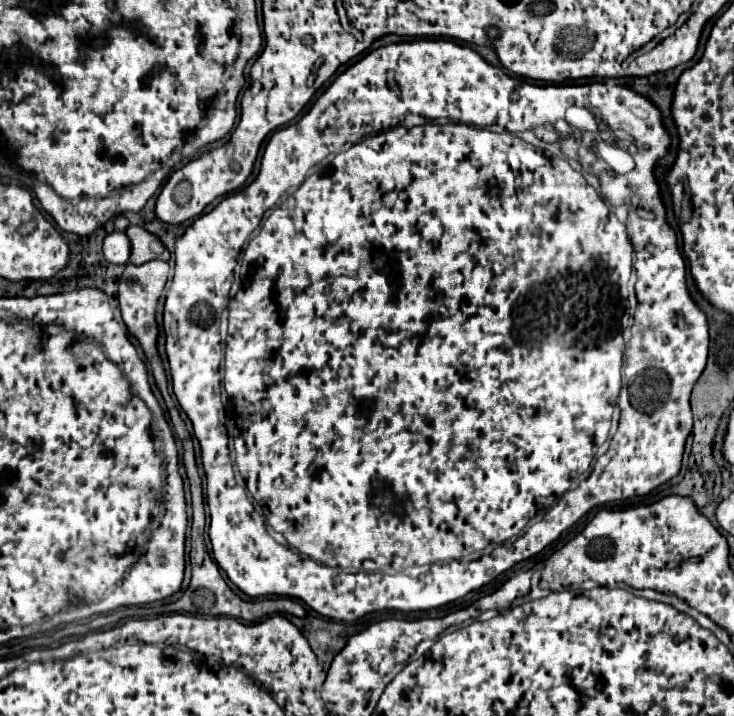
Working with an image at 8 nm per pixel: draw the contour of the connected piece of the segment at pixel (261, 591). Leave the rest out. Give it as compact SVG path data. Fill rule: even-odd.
M428 39L394 43L394 45L386 45L386 47L380 47L380 49L370 51L368 55L364 55L362 59L358 59L354 65L350 65L344 73L340 73L340 75L334 79L334 83L332 83L332 85L330 85L330 87L328 87L328 89L326 89L326 91L314 101L314 105L308 109L308 113L306 113L298 123L294 123L294 125L290 125L290 127L284 127L284 129L280 129L278 133L274 133L274 135L270 137L270 141L266 143L266 151L264 151L264 157L262 157L262 165L260 165L260 173L258 173L258 177L256 177L248 187L244 187L242 191L238 191L238 193L228 195L226 199L222 199L222 201L220 201L210 213L200 215L200 217L198 217L198 219L196 219L196 221L184 231L184 235L178 239L176 249L174 249L176 271L174 271L174 279L172 279L170 291L168 291L168 295L166 295L166 303L164 303L164 321L162 321L162 325L164 325L164 333L166 333L166 357L168 357L168 365L170 365L170 375L172 375L174 395L176 395L176 399L178 399L182 411L184 411L184 413L188 415L188 419L192 421L194 435L196 435L196 439L198 439L198 443L200 443L200 449L202 449L202 465L204 465L204 473L206 473L206 501L208 501L208 509L210 509L210 531L208 531L208 533L210 533L210 541L212 541L212 547L214 547L214 559L216 559L216 563L220 565L220 569L224 569L224 573L228 575L228 579L230 579L230 581L232 581L242 593L246 593L248 597L280 595L280 597L302 599L308 607L312 607L312 609L314 609L316 613L320 613L322 617L342 622L355 622L356 619L364 617L366 613L384 611L384 609L398 609L398 611L428 611L428 609L436 609L436 607L442 607L442 605L446 605L446 603L452 603L452 601L464 597L466 593L470 593L470 591L474 591L474 589L480 589L482 585L490 583L492 579L496 579L500 573L504 573L506 569L510 569L510 567L516 565L518 561L524 561L524 559L528 559L528 557L540 553L546 545L550 545L552 541L556 541L556 539L560 537L562 531L566 531L570 525L574 525L574 523L576 523L582 515L586 515L592 507L602 505L602 503L610 503L610 501L618 501L618 499L628 499L628 497L634 497L634 495L648 495L652 489L656 489L658 485L662 485L662 483L666 483L668 479L672 479L674 475L678 475L678 471L680 471L680 463L682 463L682 453L684 453L684 443L686 443L686 439L688 439L688 435L690 435L690 431L692 431L690 391L692 391L694 383L698 381L700 373L702 373L704 367L706 367L710 335L708 335L708 321L706 321L706 315L704 315L704 311L702 311L700 307L696 307L696 303L694 303L694 299L690 297L690 291L688 291L688 287L686 287L686 263L684 263L684 257L680 255L680 249L678 249L678 237L676 237L674 229L672 229L672 227L668 225L668 221L666 221L664 205L660 207L660 203L658 203L658 201L660 201L660 191L658 191L658 185L656 185L658 181L656 181L656 175L654 175L654 165L658 165L658 161L664 159L664 157L668 155L670 139L672 139L672 137L670 137L670 133L666 131L666 127L664 127L664 123L662 123L662 115L660 115L658 107L656 107L652 101L648 101L644 95L632 91L630 87L622 87L622 85L618 85L614 79L600 79L600 81L592 81L592 83L586 83L586 85L546 85L546 87L530 85L530 83L522 83L522 81L516 81L516 79L508 77L504 69L486 63L486 61L484 61L476 51L472 51L470 47L462 47L462 45L454 43L454 41L428 41ZM572 103L586 103L586 107L590 107L592 111L598 111L598 117L602 117L602 121L606 121L610 129L624 129L624 131L628 131L628 133L634 137L634 143L636 143L636 147L638 147L638 153L634 155L636 167L634 167L630 173L616 173L616 171L614 171L614 169L612 169L602 157L596 155L596 153L593 158L596 162L587 163L588 165L586 165L586 160L580 160L578 153L573 153L571 152L571 149L569 150L566 147L560 147L563 158L565 159L548 159L548 157L544 157L542 151L538 151L534 145L530 145L530 143L526 143L526 141L520 141L520 137L516 137L514 133L510 133L510 131L525 132L528 131L528 129L532 129L531 131L535 130L533 131L535 136L541 141L550 144L560 143L561 136L554 128L554 121L560 119L560 117L564 115L564 111L566 111ZM406 113L422 115L422 117L426 117L426 119L446 117L446 119L454 119L454 121L460 121L460 123L466 123L466 125L460 125L460 123L444 123L444 125L438 125L438 123L430 121L430 123L426 123L426 125L412 127L412 129L406 129L406 127L402 127L402 125L396 127L396 123L400 123L400 121L404 119ZM490 125L500 125L500 127L504 127L506 131L500 131L500 133L498 133L498 131L484 129L484 127L490 127ZM314 153L324 153L324 155L322 155L320 161L314 161ZM566 159L577 159L582 167L582 172L585 175L587 183L584 181L582 173L576 173L576 171L568 165ZM392 185L396 187L396 197L402 195L402 199L396 201L396 205L394 205L394 201L392 201ZM634 189L638 191L638 195L636 195L636 197L632 199L632 203L630 203L628 202L630 201L630 193L632 193ZM630 241L632 241L632 247L634 247L632 259L633 269L630 267ZM232 271L233 277L236 273L240 276L242 285L240 285L238 293L234 295L234 299L228 303L228 299L231 300L231 295L233 293L230 291L230 287L231 290L234 287L232 284ZM226 305L228 305L230 317L228 317L228 339L226 339L226 355L224 355L224 359L226 359L224 387L226 387L228 397L232 399L232 437L234 437L236 467L238 467L238 471L240 471L240 475L242 475L246 487L262 487L262 493L252 493L252 499L258 503L258 507L262 507L262 513L254 509L254 503L250 501L246 489L240 487L240 485L236 485L233 462L228 447L228 435L226 435L226 425L224 425L228 415L222 402L222 397L220 397L220 361L222 361L222 345L220 345L220 315L222 315L222 309L224 309ZM624 309L629 311L632 318L634 316L634 325L632 325L632 337L630 337L630 341L628 341L628 353L626 353L626 359L623 357L622 369L622 355L625 355L624 339L622 339L622 311L624 311ZM615 405L620 407L622 415L620 415L618 431L616 431L614 435L610 435L610 419L612 419L612 409L614 409ZM538 511L542 511L542 519L540 519L540 523L534 523L534 525L532 525L522 537L518 537L510 547L497 547L506 543L508 539L520 535L520 531L528 525L528 521L530 521L532 517L536 517ZM266 521L274 527L274 531L278 531L278 533L282 533L282 535L286 537L288 545L280 545L280 543L276 543L276 541L268 535L268 531L266 531ZM348 567L356 567L356 569L360 569L360 571L350 573L350 571L346 571Z

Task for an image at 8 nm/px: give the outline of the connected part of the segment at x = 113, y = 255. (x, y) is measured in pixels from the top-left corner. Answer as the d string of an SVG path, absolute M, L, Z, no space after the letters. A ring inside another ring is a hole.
M114 231L104 239L104 257L110 263L128 263L130 259L130 239L126 233Z

